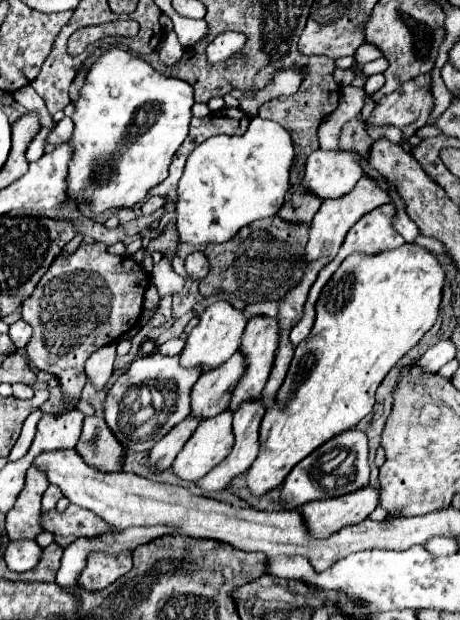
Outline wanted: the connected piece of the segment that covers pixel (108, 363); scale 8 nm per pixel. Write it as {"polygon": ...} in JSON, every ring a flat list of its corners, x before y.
{"polygon":[[105,345,97,353,93,353,87,361,87,377,95,385,97,391,103,391,111,373,113,373,113,361,115,361,115,345]]}

